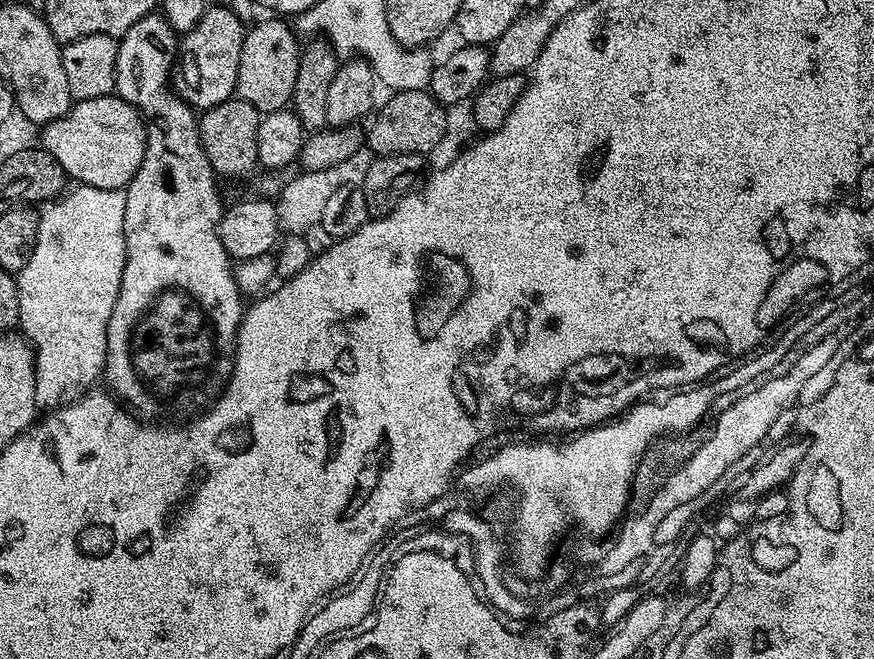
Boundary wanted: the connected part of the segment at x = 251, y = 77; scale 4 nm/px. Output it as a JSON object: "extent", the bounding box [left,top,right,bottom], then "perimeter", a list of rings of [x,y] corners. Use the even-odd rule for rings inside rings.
{"extent":[235,18,302,114],"perimeter":[[[280,18],[268,19],[272,20],[264,20],[253,28],[251,25],[245,31],[242,58],[238,58],[235,91],[239,99],[250,102],[250,106],[254,106],[261,114],[289,107],[294,78],[298,78],[298,62],[302,51],[301,41],[291,23]]]}

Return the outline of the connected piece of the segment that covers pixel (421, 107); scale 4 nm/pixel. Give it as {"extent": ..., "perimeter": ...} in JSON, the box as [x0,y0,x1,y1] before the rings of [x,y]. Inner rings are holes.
{"extent":[366,90,447,156],"perimeter":[[[427,90],[392,92],[384,105],[375,109],[372,125],[366,128],[366,147],[376,156],[394,154],[427,154],[437,145],[447,128],[445,105],[439,104]],[[380,108],[380,109],[379,109]],[[376,116],[376,117],[375,117]]]}

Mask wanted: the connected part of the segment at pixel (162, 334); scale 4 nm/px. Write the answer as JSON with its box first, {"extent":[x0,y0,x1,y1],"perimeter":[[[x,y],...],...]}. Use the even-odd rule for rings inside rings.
{"extent":[102,14,246,421],"perimeter":[[[153,14],[143,16],[124,36],[118,40],[118,62],[116,63],[115,95],[130,102],[147,117],[148,145],[142,158],[142,166],[138,166],[138,174],[128,184],[126,189],[126,218],[124,219],[124,237],[126,238],[126,258],[122,270],[122,286],[118,290],[118,302],[114,302],[114,310],[110,314],[110,322],[106,326],[106,362],[102,373],[103,383],[107,391],[123,402],[137,417],[145,421],[155,421],[155,416],[188,416],[195,417],[203,413],[223,393],[232,374],[232,365],[236,359],[236,335],[240,324],[244,321],[246,311],[245,297],[240,295],[234,275],[234,261],[228,255],[222,235],[222,217],[225,205],[220,204],[220,188],[218,177],[206,158],[206,150],[202,150],[198,116],[194,109],[187,104],[170,87],[172,66],[176,63],[178,51],[178,34],[168,25],[163,15]]]}

